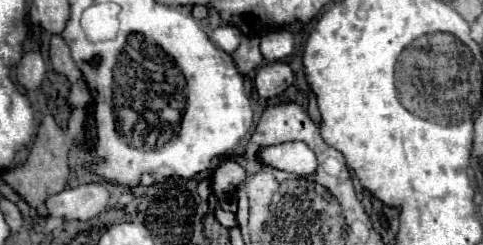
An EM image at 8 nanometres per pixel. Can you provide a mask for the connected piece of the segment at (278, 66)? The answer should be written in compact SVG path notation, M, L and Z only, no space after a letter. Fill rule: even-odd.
M267 63L257 71L255 89L263 99L281 95L289 85L293 85L295 75L287 63Z

